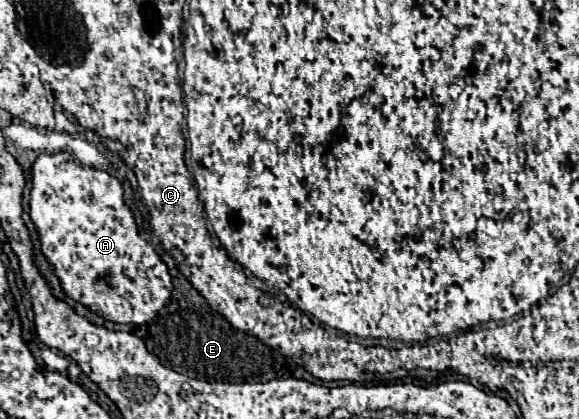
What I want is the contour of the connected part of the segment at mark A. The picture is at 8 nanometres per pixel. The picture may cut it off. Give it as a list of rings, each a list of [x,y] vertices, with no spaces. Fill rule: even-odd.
[[[68,152],[42,154],[32,166],[32,198],[30,218],[40,232],[42,252],[54,266],[62,282],[62,290],[92,312],[118,324],[144,324],[168,304],[172,296],[172,280],[166,264],[156,250],[140,238],[134,216],[124,204],[122,184],[104,170],[82,166]]]

